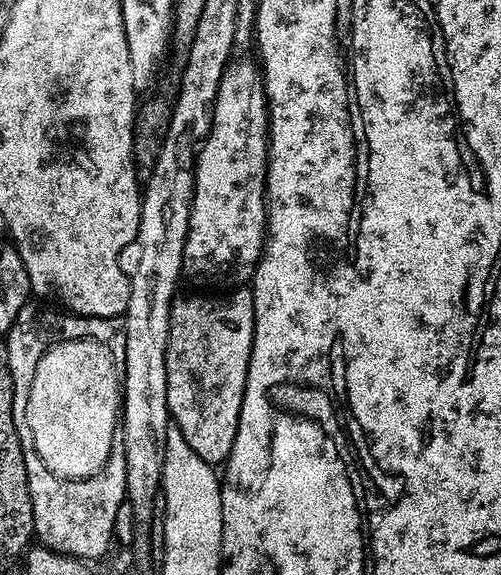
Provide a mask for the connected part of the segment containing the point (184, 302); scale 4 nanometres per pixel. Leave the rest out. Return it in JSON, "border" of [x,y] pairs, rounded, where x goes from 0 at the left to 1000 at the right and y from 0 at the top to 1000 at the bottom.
{"border":[[[467,504],[457,511],[411,511],[419,515],[363,515],[357,513],[345,523],[339,534],[339,579],[333,595],[333,713],[337,729],[343,732],[345,743],[359,748],[359,755],[367,755],[367,769],[375,769],[375,776],[383,776],[383,783],[391,783],[391,790],[399,797],[407,797],[407,803],[415,803],[423,810],[449,809],[451,800],[459,795],[463,783],[463,769],[471,762],[471,748],[475,746],[475,729],[479,727],[479,713],[483,711],[483,694],[487,692],[487,678],[491,677],[491,637],[495,631],[493,607],[483,605],[483,534],[505,530],[505,506]]]}

